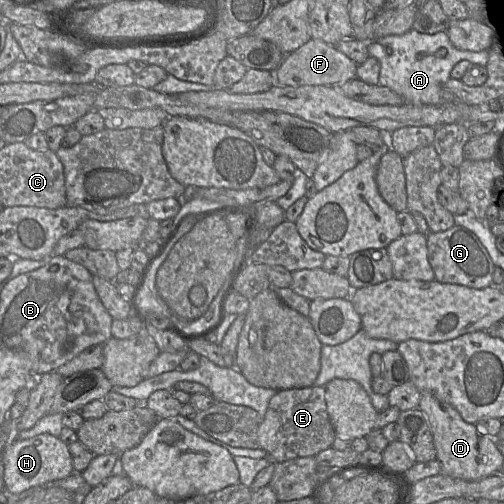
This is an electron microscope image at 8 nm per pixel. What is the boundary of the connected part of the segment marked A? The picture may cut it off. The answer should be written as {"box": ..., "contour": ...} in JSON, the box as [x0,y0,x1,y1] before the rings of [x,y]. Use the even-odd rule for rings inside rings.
{"box":[366,29,489,105],"contour":[[[411,29],[401,35],[374,38],[366,43],[369,55],[381,65],[378,85],[391,89],[402,96],[405,103],[412,105],[446,103],[442,102],[442,90],[454,66],[467,60],[474,65],[486,67],[489,60],[488,51],[472,52],[455,48],[446,32],[431,35]],[[441,48],[447,50],[446,55],[437,57],[437,51]]]}

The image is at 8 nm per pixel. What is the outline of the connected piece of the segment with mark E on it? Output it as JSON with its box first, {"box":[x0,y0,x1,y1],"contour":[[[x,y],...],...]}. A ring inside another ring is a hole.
{"box":[193,386,336,463],"contour":[[[322,386],[277,391],[270,399],[264,416],[248,406],[216,402],[208,409],[198,412],[193,421],[204,432],[232,447],[262,449],[268,453],[270,462],[278,463],[299,457],[315,457],[332,447],[336,438],[327,413],[325,387]]]}

